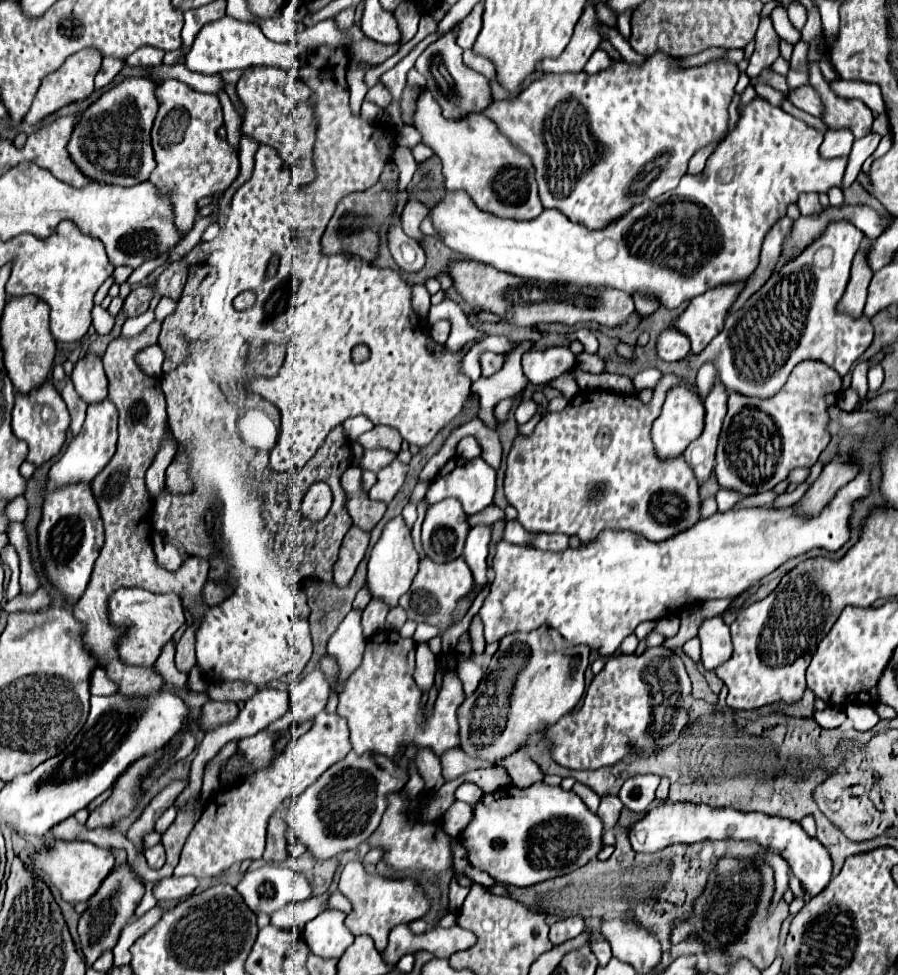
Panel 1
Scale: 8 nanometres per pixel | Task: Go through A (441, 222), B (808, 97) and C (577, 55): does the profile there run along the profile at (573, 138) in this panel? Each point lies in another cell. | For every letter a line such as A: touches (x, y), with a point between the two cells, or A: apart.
A: touches (619, 216)
B: apart
C: touches (562, 72)

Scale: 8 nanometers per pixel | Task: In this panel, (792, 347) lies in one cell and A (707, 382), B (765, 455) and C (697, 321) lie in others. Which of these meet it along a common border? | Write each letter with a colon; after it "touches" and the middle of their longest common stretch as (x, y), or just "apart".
A: touches (712, 364)
B: touches (787, 378)
C: touches (712, 337)

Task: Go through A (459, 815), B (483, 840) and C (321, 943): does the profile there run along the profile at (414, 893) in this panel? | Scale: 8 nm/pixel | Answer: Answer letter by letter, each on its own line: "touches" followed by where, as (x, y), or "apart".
A: apart
B: apart
C: touches (347, 926)

